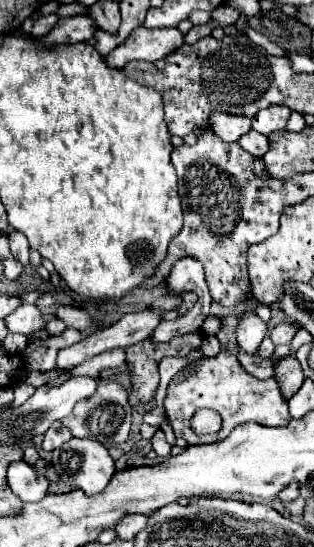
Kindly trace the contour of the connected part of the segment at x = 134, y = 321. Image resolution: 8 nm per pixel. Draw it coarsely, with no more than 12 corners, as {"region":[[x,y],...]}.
{"region":[[176,296],[126,314],[116,324],[58,352],[58,368],[82,364],[104,350],[142,342],[176,310]]}

